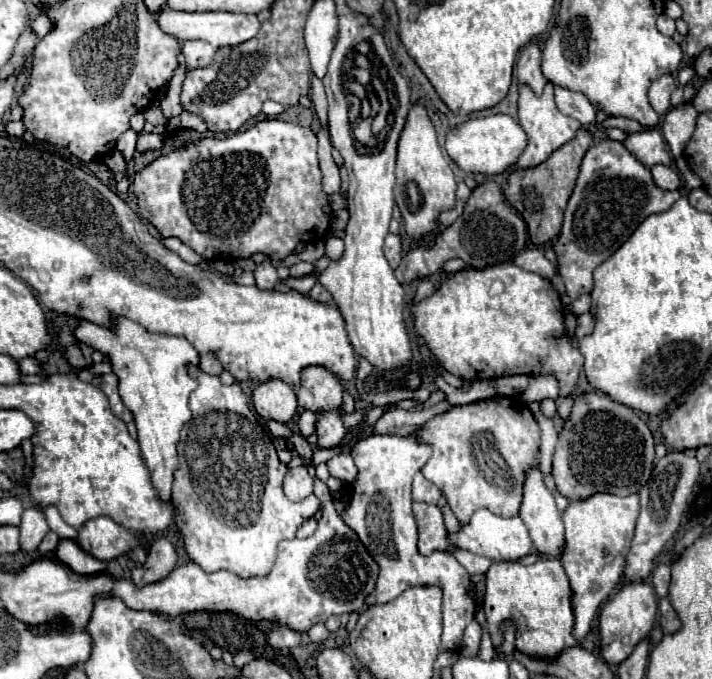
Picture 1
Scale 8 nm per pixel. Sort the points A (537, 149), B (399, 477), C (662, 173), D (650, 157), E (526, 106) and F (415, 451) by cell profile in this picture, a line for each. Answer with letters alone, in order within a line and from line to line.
A E
B F
C
D

